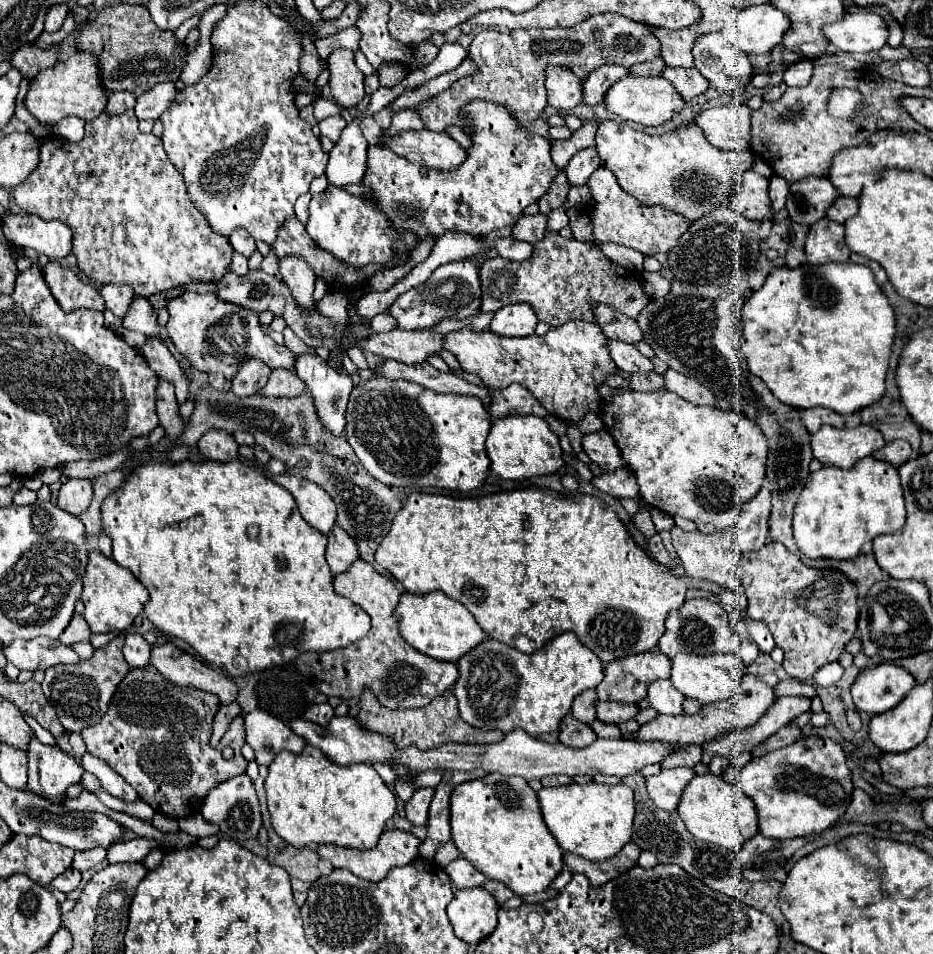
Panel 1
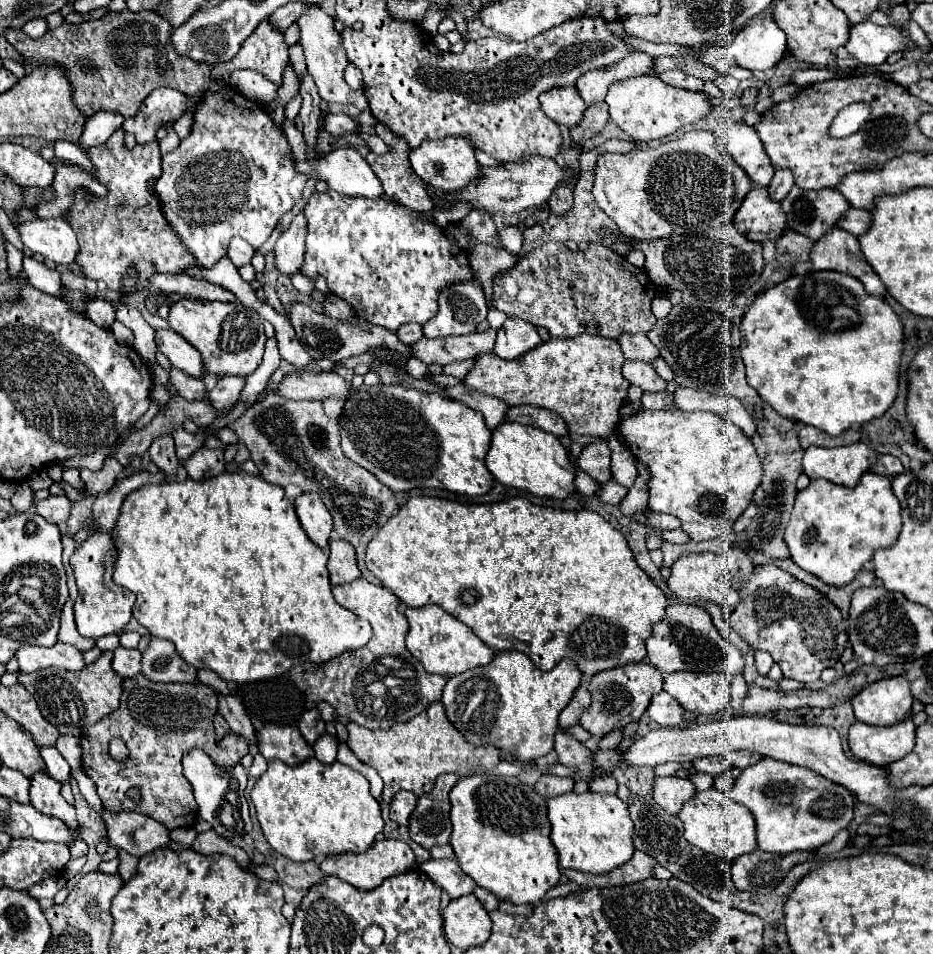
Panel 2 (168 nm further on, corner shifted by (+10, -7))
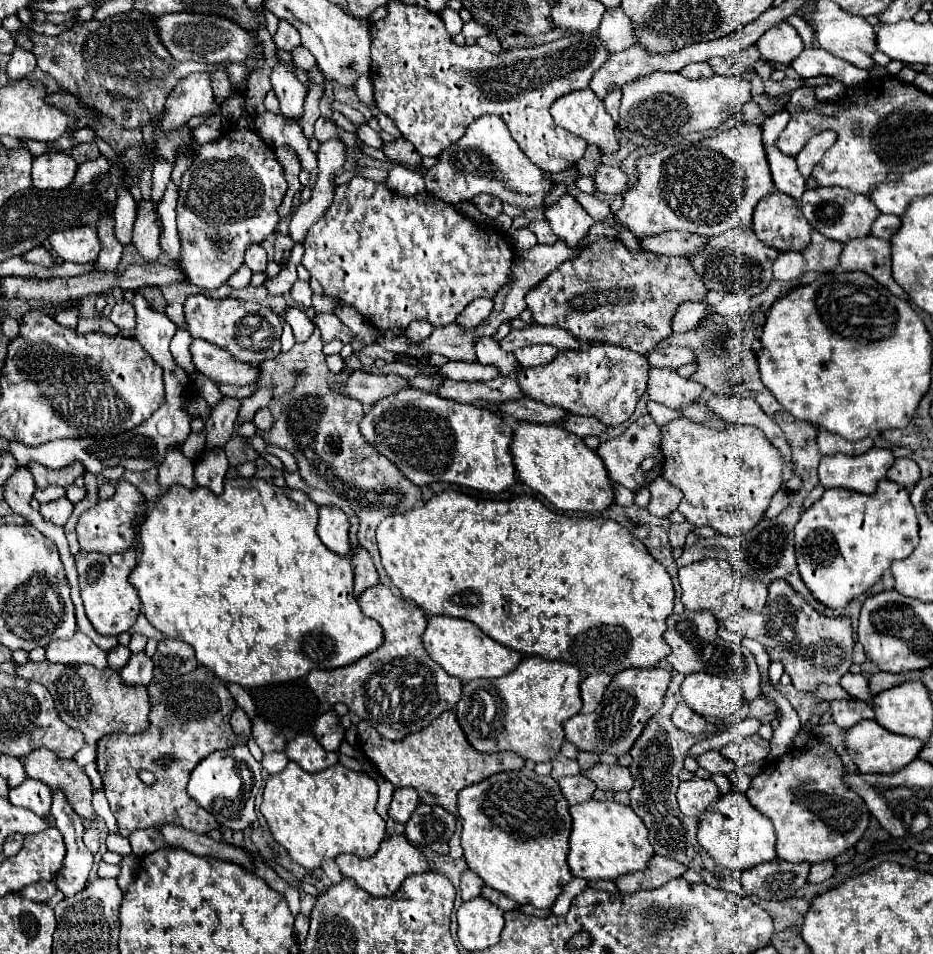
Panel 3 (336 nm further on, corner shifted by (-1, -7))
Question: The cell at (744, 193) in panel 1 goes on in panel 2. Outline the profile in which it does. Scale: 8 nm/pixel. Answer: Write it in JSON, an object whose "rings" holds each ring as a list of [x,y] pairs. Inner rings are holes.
{"rings":[[[755,185],[747,193],[743,205],[735,215],[735,227],[749,241],[777,241],[785,231],[785,213],[781,203],[769,197],[767,187]]]}

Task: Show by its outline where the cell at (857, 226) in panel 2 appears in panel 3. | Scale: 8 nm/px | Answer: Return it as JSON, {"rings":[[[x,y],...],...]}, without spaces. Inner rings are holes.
{"rings":[[[880,215],[872,225],[872,235],[878,239],[890,239],[892,233],[900,227],[900,217],[896,215]]]}

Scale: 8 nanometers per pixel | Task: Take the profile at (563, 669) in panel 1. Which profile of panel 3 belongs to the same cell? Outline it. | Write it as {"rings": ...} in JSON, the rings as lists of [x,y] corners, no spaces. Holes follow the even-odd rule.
{"rings":[[[526,655],[516,669],[498,679],[464,683],[462,697],[456,703],[458,723],[472,747],[482,753],[514,751],[534,763],[550,761],[564,743],[564,721],[582,707],[580,681],[580,671],[570,663]]]}

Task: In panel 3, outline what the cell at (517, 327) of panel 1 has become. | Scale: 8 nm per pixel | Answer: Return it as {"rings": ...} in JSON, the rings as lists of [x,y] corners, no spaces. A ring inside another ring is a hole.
{"rings":[[[532,345],[532,347],[522,347],[514,351],[514,357],[522,367],[538,367],[546,365],[556,357],[558,349],[552,345]]]}

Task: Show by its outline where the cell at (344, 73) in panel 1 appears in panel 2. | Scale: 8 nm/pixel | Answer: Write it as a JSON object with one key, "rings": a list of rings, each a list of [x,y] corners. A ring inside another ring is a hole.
{"rings":[[[305,5],[303,15],[295,21],[299,25],[299,43],[301,43],[303,53],[305,53],[309,75],[313,77],[315,85],[319,87],[319,95],[323,101],[327,101],[327,103],[350,103],[361,111],[365,111],[369,109],[369,103],[364,92],[353,91],[343,79],[343,71],[349,65],[349,59],[347,59],[347,53],[343,47],[343,37],[335,29],[333,21],[335,19],[329,13],[325,13],[319,5]]]}

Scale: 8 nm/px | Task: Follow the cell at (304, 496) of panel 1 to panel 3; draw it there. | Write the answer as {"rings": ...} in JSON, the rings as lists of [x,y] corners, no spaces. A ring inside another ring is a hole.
{"rings":[[[324,505],[318,509],[318,529],[316,529],[318,537],[330,551],[342,557],[350,553],[348,529],[350,529],[350,521],[340,507]]]}

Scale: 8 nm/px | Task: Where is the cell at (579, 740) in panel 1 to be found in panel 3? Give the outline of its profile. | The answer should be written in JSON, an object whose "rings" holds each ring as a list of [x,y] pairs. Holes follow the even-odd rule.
{"rings":[[[596,763],[596,765],[588,767],[586,771],[582,771],[582,775],[588,777],[590,781],[594,781],[598,789],[630,791],[632,785],[634,785],[628,767],[622,767],[622,765],[604,765],[604,763]]]}

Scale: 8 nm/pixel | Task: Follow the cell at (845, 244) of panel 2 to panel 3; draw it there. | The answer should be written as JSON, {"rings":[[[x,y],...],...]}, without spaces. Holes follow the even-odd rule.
{"rings":[[[872,235],[848,241],[840,253],[844,271],[864,271],[896,297],[904,297],[904,289],[896,285],[890,271],[890,243]]]}

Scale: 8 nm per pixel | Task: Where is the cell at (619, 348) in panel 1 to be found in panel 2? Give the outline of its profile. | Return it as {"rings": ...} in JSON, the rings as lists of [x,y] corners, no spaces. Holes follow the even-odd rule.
{"rings":[[[625,361],[623,365],[623,377],[631,383],[641,387],[645,393],[659,393],[667,389],[667,383],[655,373],[653,365],[637,363],[637,361]]]}

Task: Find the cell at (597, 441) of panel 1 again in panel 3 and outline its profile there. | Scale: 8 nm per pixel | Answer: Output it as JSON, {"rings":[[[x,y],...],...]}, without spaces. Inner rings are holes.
{"rings":[[[642,415],[640,419],[636,419],[616,439],[610,439],[606,443],[600,443],[600,447],[596,449],[596,453],[602,457],[604,465],[606,465],[606,471],[608,471],[608,477],[614,481],[614,483],[620,483],[624,485],[626,489],[630,491],[636,491],[640,485],[648,485],[646,481],[646,475],[640,471],[640,463],[650,457],[650,455],[660,455],[660,437],[658,437],[658,425],[652,421],[650,415]]]}

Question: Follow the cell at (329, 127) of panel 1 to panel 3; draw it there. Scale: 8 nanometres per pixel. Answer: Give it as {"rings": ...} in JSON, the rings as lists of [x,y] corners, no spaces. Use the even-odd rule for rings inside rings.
{"rings":[[[362,123],[362,125],[358,125],[358,137],[366,143],[366,145],[370,145],[370,147],[374,147],[374,149],[380,149],[382,147],[382,139],[380,139],[380,135],[378,135],[378,131],[374,131],[368,123]]]}

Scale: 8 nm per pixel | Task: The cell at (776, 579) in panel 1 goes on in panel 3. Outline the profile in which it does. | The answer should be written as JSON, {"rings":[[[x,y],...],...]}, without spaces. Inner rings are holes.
{"rings":[[[772,581],[768,587],[766,609],[762,613],[750,613],[740,609],[724,623],[730,631],[750,637],[762,643],[772,659],[780,659],[784,671],[792,677],[792,685],[798,691],[810,693],[818,685],[836,685],[840,677],[852,665],[852,627],[848,617],[824,617],[812,605],[808,605],[800,593],[794,593],[786,581]]]}

